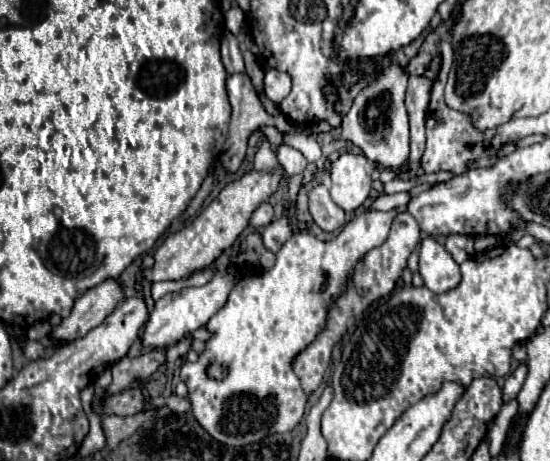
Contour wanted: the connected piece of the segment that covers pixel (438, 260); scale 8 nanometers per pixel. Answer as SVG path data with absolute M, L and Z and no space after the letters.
M426 237L420 245L420 275L434 293L450 291L460 283L458 263L434 237Z

